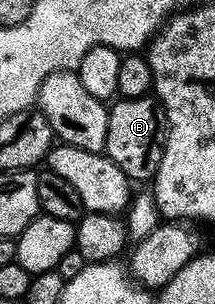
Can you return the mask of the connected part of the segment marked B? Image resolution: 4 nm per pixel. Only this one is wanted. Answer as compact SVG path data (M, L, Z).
M155 94L143 95L142 97L130 97L129 99L117 98L115 102L108 107L108 120L106 121L106 145L104 146L103 154L110 157L110 161L114 161L114 165L118 165L118 169L122 169L122 173L126 173L126 177L133 181L139 181L139 179L148 179L147 181L155 180L156 170L158 165L162 165L162 153L164 152L164 146L168 140L168 118L164 112L164 106L161 105L159 99Z

